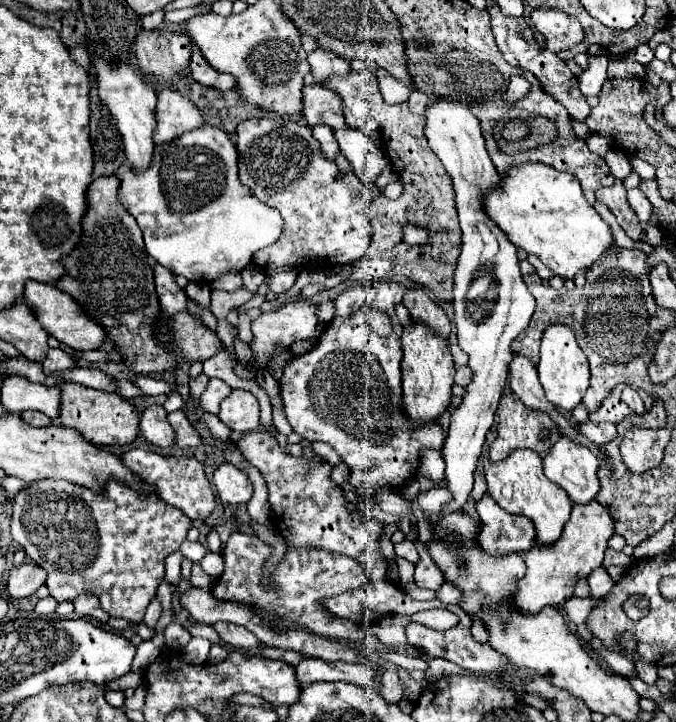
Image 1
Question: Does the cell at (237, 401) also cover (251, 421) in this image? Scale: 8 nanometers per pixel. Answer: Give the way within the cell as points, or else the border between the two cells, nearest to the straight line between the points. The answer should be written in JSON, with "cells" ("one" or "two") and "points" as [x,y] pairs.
{"cells":"one","points":[[243,412]]}

